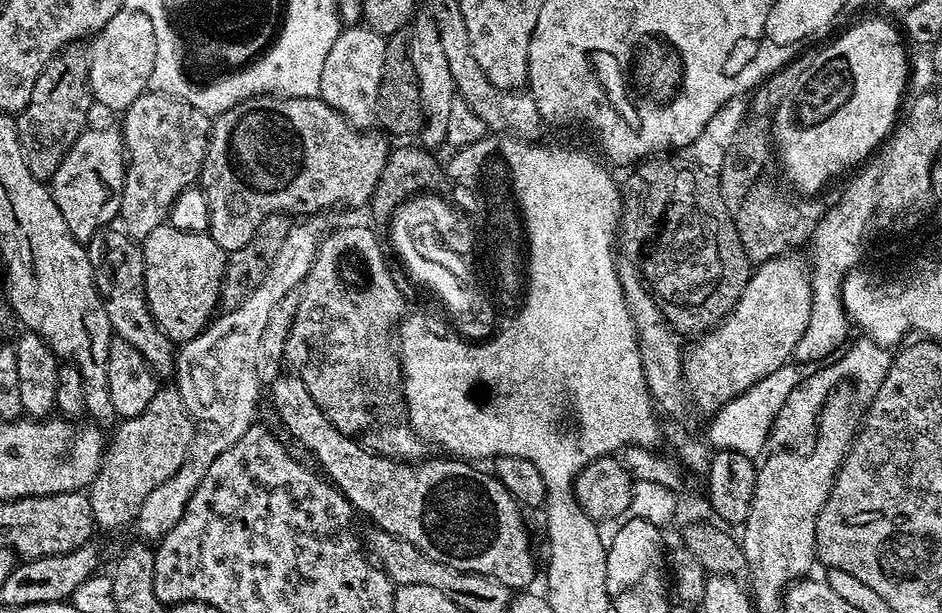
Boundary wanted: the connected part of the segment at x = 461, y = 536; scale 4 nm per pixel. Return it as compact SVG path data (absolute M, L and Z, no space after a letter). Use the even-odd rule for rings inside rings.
M281 374L281 375L277 376L275 380L271 381L270 388L272 388L272 404L274 407L276 407L276 412L278 415L280 415L280 420L282 423L284 423L284 426L288 430L289 434L292 435L293 438L296 439L297 442L300 443L301 446L304 447L305 450L308 451L310 455L316 456L317 462L320 463L322 467L324 467L324 469L322 469L323 475L325 477L327 477L327 479L329 481L331 481L331 483L333 485L335 485L335 487L340 489L340 493L343 494L345 496L345 498L347 498L348 501L351 502L353 509L357 513L362 512L362 513L366 514L374 522L372 524L377 529L384 530L384 531L404 540L404 541L410 542L411 544L413 544L413 546L418 547L424 555L426 555L432 559L436 559L438 562L448 563L450 566L456 567L460 571L473 572L474 574L480 574L480 575L488 575L490 578L496 579L498 582L505 584L505 586L510 588L511 590L524 590L524 589L527 589L529 587L529 585L531 585L528 583L530 583L531 580L534 579L536 576L536 560L534 557L532 557L532 540L530 537L528 537L527 526L524 525L523 514L525 515L525 513L522 511L521 505L517 504L516 500L506 490L506 486L502 486L502 482L498 482L496 480L495 476L492 475L491 471L484 469L484 472L483 472L483 470L480 469L483 467L477 466L475 463L469 462L463 458L444 458L444 459L448 459L448 460L428 460L429 458L424 458L424 459L421 459L419 462L409 462L406 460L391 460L391 458L389 458L388 456L380 456L377 452L371 452L370 449L364 448L363 446L361 446L360 441L353 440L352 437L339 432L338 429L335 426L333 426L331 422L328 421L324 411L322 411L321 408L318 407L317 404L314 402L314 398L310 398L310 394L306 390L306 382L302 382L302 378L300 376L295 375L295 374L289 374L289 376L287 376L287 374ZM492 519L496 519L496 529L494 529L493 532L492 532ZM491 532L492 532L492 537L490 537L489 540L486 541L484 544L484 536L490 535Z

